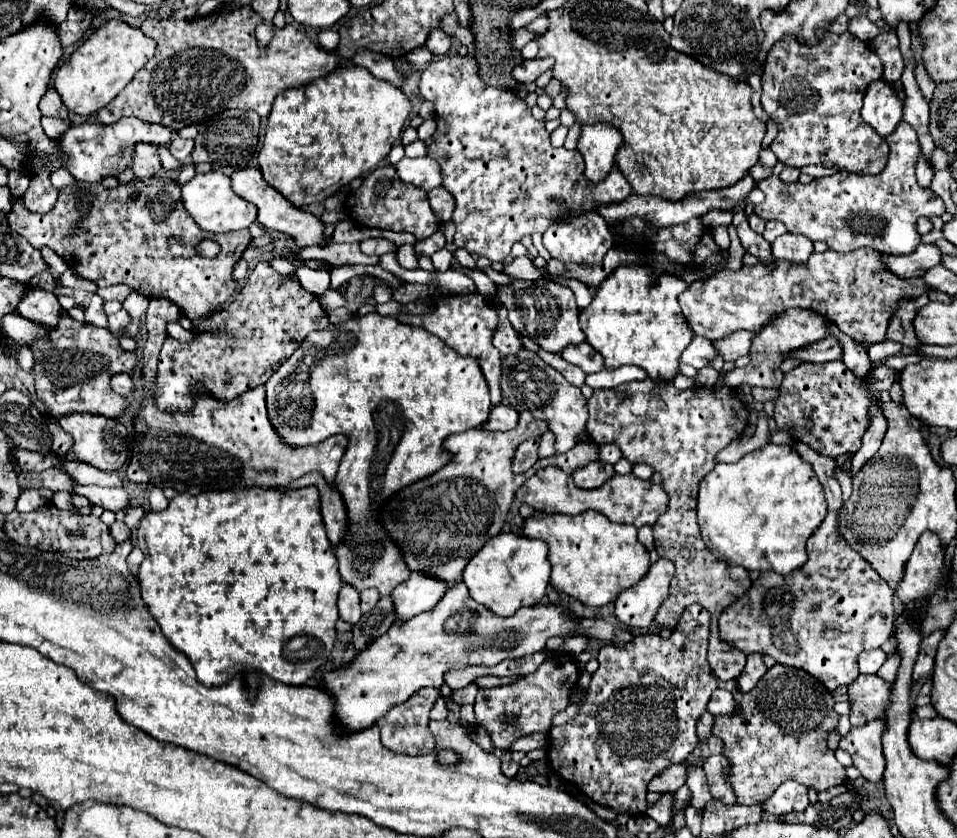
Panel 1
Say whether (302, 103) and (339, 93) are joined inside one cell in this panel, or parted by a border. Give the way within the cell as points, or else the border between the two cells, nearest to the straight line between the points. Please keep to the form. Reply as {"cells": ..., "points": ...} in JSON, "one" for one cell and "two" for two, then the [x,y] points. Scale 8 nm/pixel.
{"cells":"one","points":[[304,118],[325,102]]}

